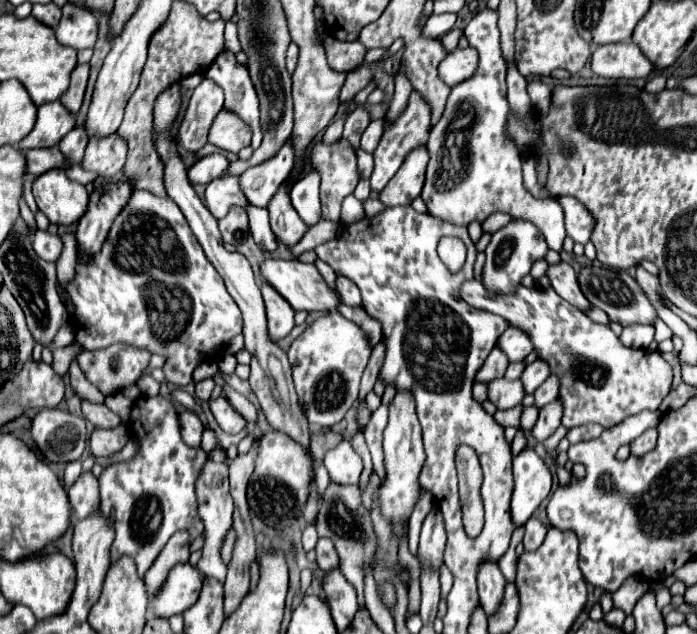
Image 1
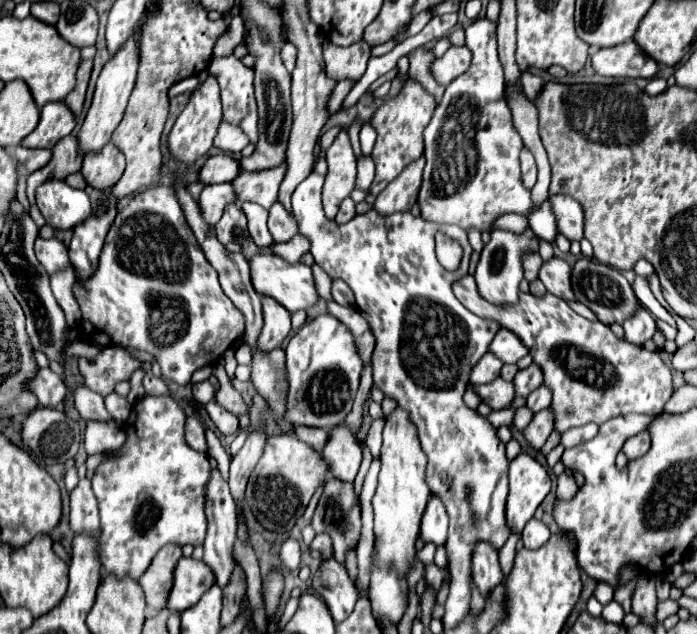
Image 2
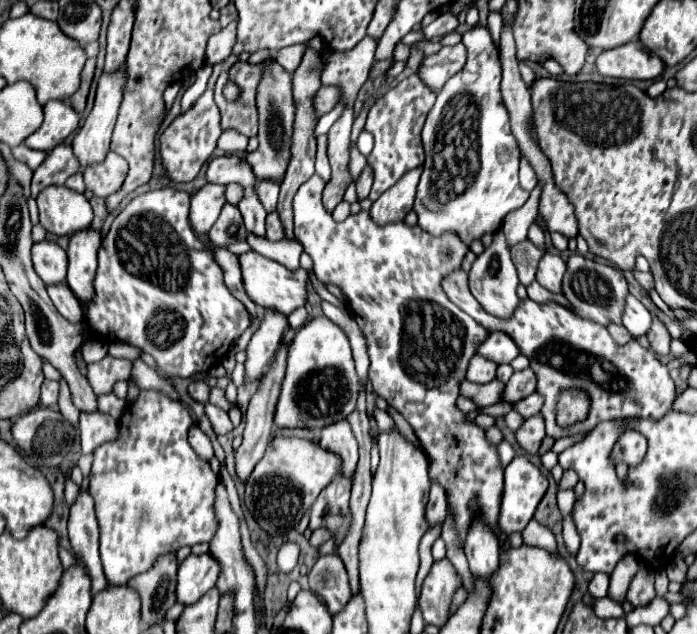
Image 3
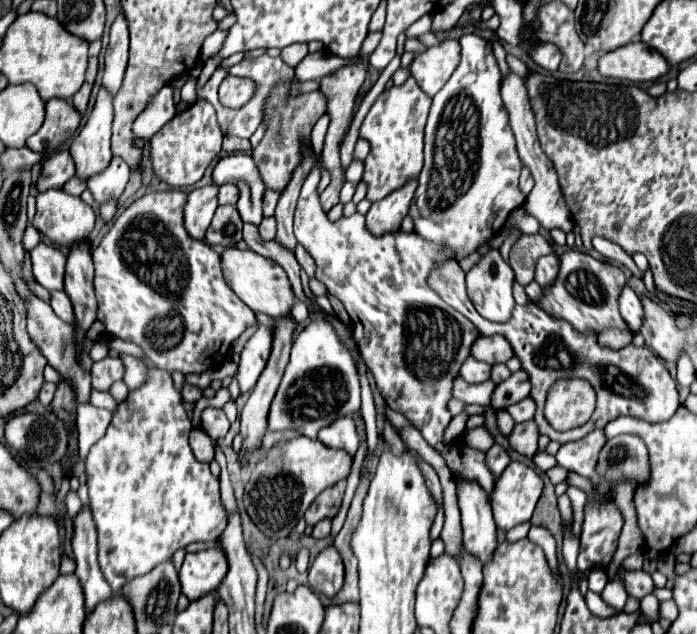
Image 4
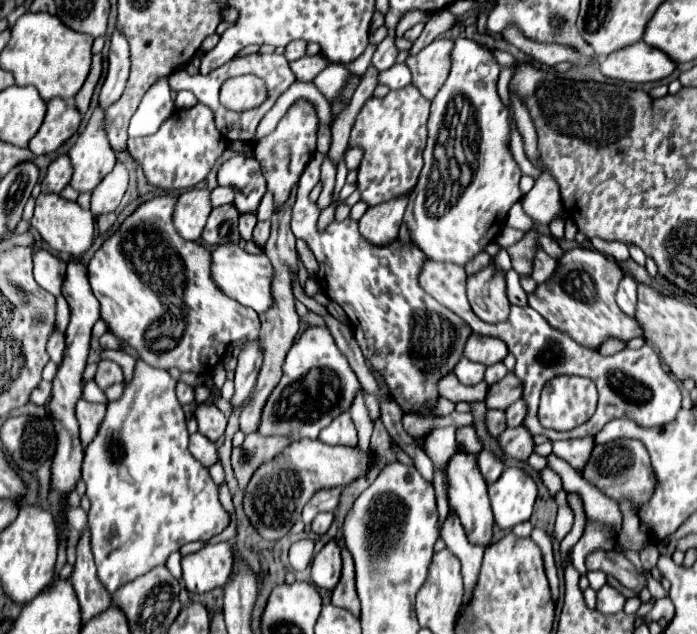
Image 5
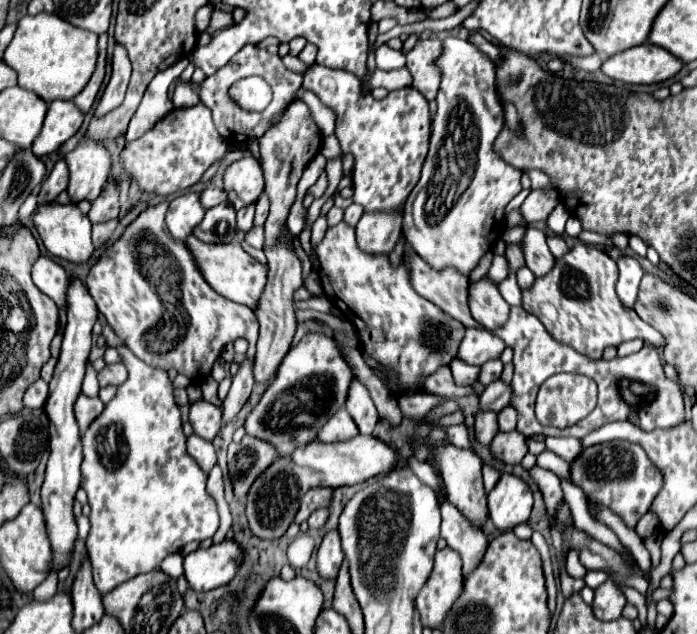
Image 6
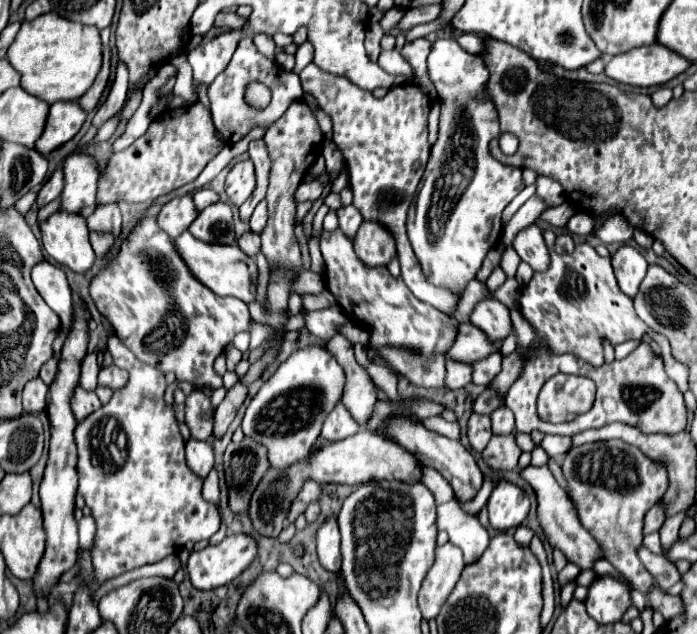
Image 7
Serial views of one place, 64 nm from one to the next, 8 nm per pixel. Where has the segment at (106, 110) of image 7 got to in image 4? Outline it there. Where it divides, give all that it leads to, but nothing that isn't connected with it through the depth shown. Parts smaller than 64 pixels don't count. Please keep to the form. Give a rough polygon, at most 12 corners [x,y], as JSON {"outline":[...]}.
{"outline":[[128,22],[110,28],[102,84],[116,94],[128,64]]}

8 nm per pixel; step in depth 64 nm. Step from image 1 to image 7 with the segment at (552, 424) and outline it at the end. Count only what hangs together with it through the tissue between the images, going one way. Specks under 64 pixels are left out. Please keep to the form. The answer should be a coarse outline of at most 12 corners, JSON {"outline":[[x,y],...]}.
{"outline":[[514,434],[492,436],[484,460],[494,470],[514,470],[522,450]]}

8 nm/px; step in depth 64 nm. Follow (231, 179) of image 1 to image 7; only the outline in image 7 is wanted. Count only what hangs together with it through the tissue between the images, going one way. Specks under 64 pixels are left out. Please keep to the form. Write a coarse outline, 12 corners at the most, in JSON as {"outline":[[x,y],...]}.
{"outline":[[192,194],[172,198],[158,214],[170,238],[188,230],[198,210]]}

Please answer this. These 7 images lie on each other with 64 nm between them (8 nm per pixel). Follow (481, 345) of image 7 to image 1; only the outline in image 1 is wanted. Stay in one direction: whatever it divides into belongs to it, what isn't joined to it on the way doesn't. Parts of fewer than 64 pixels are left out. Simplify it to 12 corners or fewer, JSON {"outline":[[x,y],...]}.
{"outline":[[508,328],[498,346],[510,362],[522,362],[534,350],[528,334]]}

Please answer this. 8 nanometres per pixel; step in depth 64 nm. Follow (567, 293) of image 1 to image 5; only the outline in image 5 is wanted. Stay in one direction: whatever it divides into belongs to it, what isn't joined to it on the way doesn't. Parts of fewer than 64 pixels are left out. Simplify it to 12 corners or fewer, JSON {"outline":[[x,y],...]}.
{"outline":[[538,250],[532,278],[538,284],[550,280],[556,258]]}

